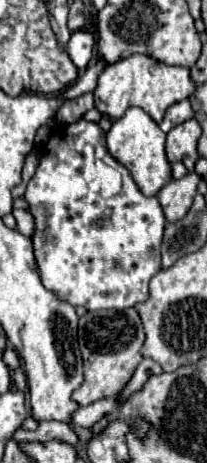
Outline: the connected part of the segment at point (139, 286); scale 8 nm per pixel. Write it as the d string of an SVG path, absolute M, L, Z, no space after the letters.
M80 119L72 125L66 125L62 131L54 133L46 143L46 151L40 159L38 171L30 179L24 193L24 199L30 205L30 213L36 213L36 235L32 235L32 241L44 287L54 291L70 305L82 305L88 311L126 309L148 299L148 281L160 271L160 243L166 225L166 217L158 199L142 195L128 169L108 153L102 155L102 161L114 167L116 171L120 169L122 191L114 197L104 199L88 189L92 181L96 151L104 145L104 131L98 127L98 123Z

